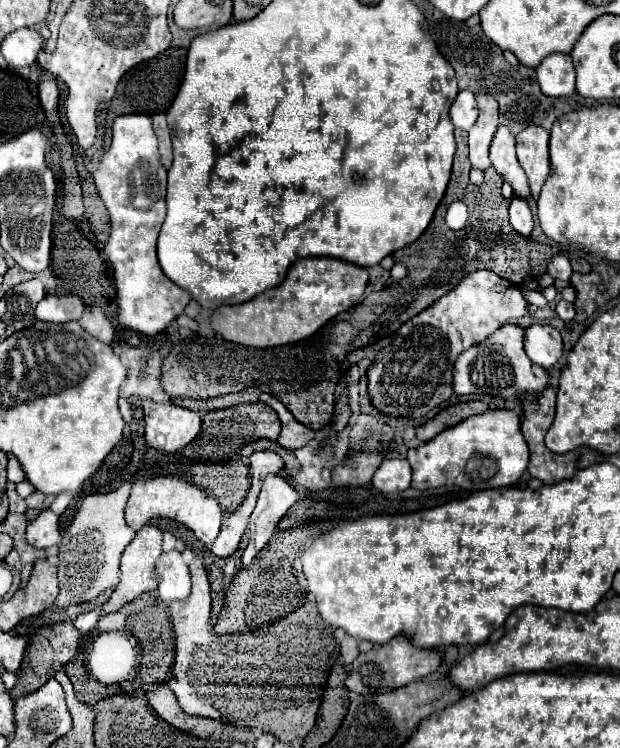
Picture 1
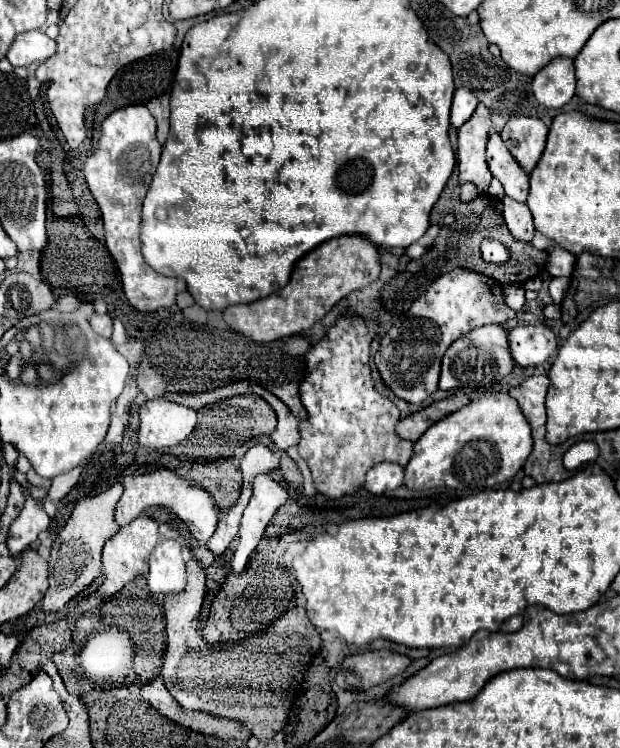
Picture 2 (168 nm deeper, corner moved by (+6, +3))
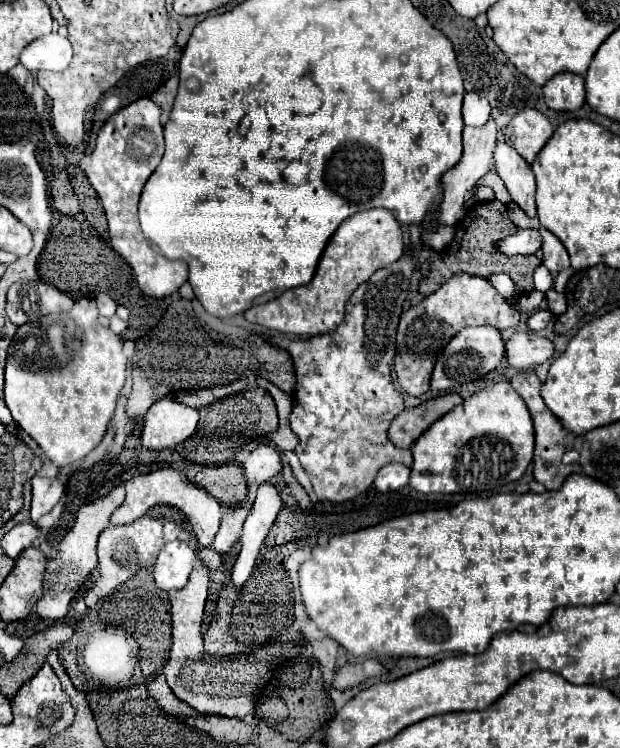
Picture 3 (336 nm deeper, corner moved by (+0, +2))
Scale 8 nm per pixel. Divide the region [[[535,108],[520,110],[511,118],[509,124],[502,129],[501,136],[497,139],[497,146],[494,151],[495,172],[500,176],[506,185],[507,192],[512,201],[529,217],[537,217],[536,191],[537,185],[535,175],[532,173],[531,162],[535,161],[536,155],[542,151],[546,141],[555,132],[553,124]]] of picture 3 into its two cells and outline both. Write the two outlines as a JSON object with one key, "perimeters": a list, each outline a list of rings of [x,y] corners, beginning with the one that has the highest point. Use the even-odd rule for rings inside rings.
{"perimeters":[[[[535,108],[520,110],[501,131],[506,144],[516,150],[528,164],[535,161],[536,155],[555,132],[553,124],[546,117]]],[[[502,137],[497,139],[493,169],[506,185],[512,201],[529,217],[537,217],[537,185],[531,164],[508,146]]]]}

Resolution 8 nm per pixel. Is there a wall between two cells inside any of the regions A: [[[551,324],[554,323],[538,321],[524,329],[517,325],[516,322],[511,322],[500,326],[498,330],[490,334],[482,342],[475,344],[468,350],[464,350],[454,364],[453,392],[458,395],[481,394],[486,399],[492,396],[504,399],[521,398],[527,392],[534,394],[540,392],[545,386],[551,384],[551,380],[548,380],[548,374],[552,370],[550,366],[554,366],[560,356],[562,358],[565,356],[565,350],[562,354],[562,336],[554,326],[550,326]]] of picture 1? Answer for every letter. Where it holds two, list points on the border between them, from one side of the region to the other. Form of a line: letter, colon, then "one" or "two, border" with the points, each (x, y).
A: two, border (524, 329), (522, 344), (525, 353), (534, 362), (549, 370)

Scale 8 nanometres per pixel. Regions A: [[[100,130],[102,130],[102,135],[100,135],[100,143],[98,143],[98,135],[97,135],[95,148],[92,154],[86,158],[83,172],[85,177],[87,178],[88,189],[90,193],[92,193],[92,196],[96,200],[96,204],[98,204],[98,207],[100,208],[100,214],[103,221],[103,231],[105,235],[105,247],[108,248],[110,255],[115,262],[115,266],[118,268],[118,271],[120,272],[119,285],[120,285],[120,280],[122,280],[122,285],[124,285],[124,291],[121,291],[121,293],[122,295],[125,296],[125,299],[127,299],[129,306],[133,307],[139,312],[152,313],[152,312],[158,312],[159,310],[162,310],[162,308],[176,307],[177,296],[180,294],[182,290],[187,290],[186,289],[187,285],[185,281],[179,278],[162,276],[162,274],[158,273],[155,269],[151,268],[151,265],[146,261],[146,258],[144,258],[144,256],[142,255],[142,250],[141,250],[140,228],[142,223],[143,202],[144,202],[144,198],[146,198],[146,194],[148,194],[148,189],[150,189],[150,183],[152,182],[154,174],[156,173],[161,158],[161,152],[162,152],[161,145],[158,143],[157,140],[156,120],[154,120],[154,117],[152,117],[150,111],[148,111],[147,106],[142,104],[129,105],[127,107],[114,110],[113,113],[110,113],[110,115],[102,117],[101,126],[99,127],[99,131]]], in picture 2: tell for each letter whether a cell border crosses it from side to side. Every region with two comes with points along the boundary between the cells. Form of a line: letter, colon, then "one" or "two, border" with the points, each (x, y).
A: one

